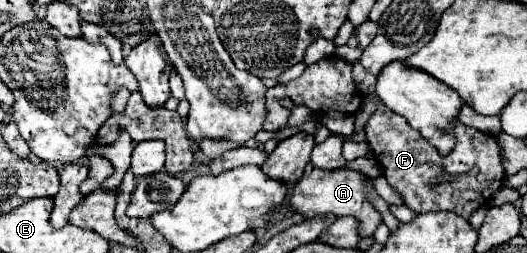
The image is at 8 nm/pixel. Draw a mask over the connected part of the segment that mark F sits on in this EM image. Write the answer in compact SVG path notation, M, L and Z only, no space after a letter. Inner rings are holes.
M383 103L377 105L373 115L365 123L367 143L371 145L373 155L383 167L387 183L401 195L405 207L409 207L415 213L439 209L453 211L469 221L469 217L481 207L481 197L489 199L497 189L503 187L505 171L501 165L501 149L495 143L493 135L467 127L459 121L453 123L453 129L457 135L457 145L447 157L443 157L435 147L429 145L429 141L421 137L419 131L409 127L409 123L403 117L387 109ZM443 171L449 173L451 179L443 179L437 189L431 189L429 179L441 177Z

